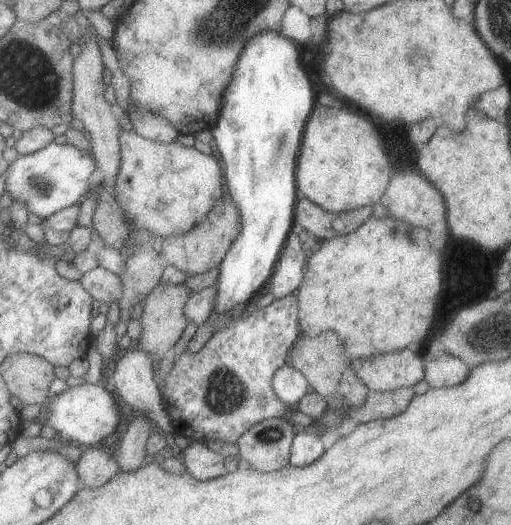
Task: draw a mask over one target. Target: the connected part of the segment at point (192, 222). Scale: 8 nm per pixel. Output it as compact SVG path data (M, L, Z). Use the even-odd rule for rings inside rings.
M134 129L123 130L121 142L124 167L114 195L127 219L143 230L149 228L160 242L192 232L224 200L227 177L219 155L205 154L196 147L189 148L180 140L173 144L151 141Z

